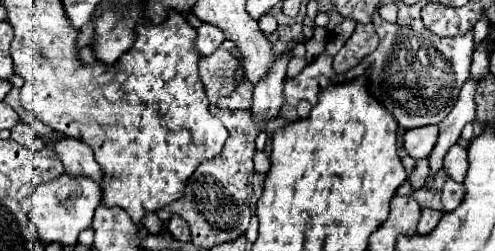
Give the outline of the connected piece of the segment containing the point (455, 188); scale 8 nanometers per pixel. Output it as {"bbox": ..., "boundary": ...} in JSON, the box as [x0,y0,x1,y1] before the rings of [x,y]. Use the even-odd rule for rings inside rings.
{"bbox":[441,179,463,211],"boundary":[[[447,179],[443,189],[441,189],[441,203],[443,203],[443,209],[445,211],[453,211],[457,209],[457,205],[463,201],[463,185],[453,181],[453,179]]]}

